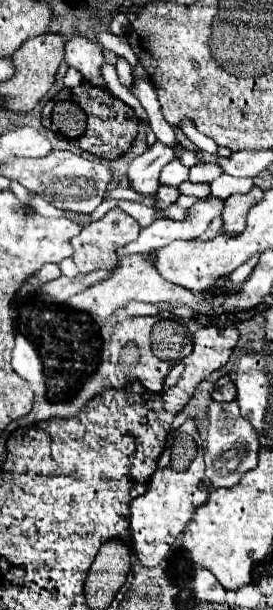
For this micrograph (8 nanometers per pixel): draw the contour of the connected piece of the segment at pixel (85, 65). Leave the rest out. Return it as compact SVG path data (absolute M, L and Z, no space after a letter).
M75 31L69 37L69 41L65 43L65 63L69 67L75 67L77 71L81 71L83 77L89 83L99 85L99 87L105 87L103 77L99 73L99 69L101 69L101 65L105 61L103 61L101 47L95 41L91 41L85 35L81 35L81 33Z

